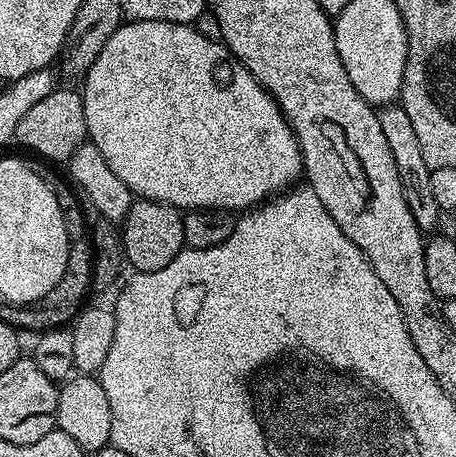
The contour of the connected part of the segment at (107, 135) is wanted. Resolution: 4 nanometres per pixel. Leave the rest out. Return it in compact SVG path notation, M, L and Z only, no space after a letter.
M136 20L120 24L119 29L105 42L101 54L93 62L86 76L82 77L81 95L87 135L90 143L101 150L105 162L109 162L109 170L129 186L136 197L145 200L156 200L180 210L222 210L232 214L242 213L263 203L264 200L290 189L295 180L304 175L303 155L295 132L287 125L287 119L277 106L277 102L268 94L263 85L245 70L245 66L227 49L226 44L205 38L190 24L174 24L173 22L137 22Z

